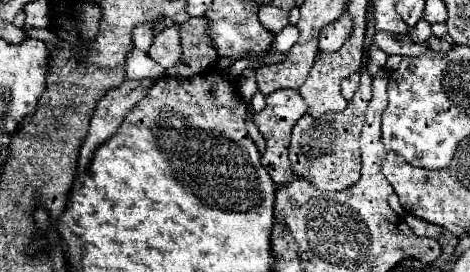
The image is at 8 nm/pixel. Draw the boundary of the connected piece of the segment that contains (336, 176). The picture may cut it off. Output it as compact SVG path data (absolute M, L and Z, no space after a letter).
M361 71L361 85L347 107L335 115L327 113L321 117L301 117L295 123L289 145L291 167L299 177L307 177L313 181L317 189L323 191L343 191L359 179L361 169L361 153L359 153L359 133L363 129L363 117L367 103L371 99L371 75Z

